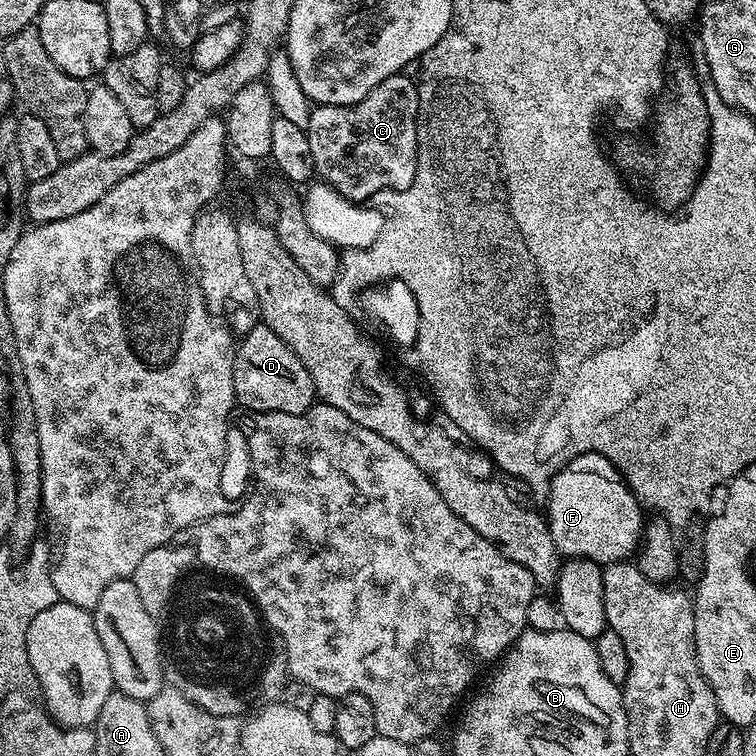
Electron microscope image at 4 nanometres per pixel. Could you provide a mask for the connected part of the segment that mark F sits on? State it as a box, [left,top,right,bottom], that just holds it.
[546,452,646,566]

